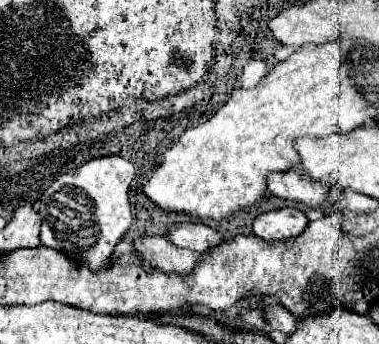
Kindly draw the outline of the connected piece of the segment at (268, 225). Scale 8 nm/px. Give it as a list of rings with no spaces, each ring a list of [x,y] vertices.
[[[275,209],[255,217],[253,233],[265,241],[287,241],[301,235],[307,223],[305,213],[299,209]]]

